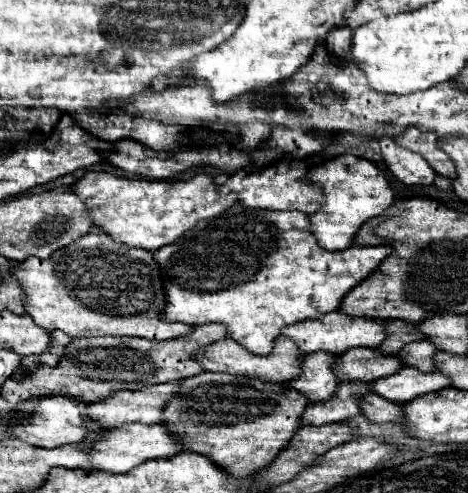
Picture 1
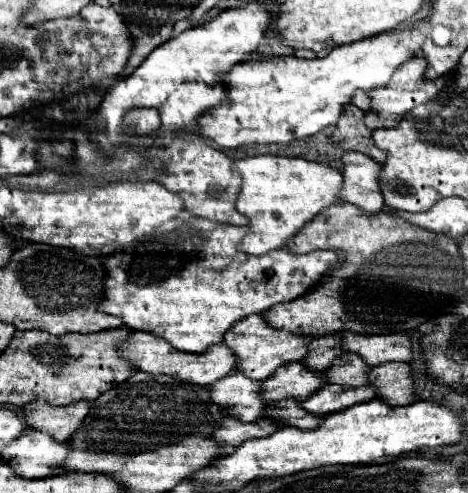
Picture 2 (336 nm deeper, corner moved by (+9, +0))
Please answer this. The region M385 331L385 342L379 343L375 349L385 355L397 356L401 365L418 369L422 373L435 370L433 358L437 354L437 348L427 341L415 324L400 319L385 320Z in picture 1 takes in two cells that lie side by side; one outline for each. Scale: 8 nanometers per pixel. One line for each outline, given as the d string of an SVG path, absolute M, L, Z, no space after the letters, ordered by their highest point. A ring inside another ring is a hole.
M400 319L385 320L387 337L385 342L379 343L377 349L385 355L395 355L406 344L425 339L425 335L415 327L415 324L404 322Z
M425 338L421 341L406 344L395 356L398 360L401 360L403 366L418 369L422 373L430 373L435 370L433 360L435 354L437 354L435 344Z

